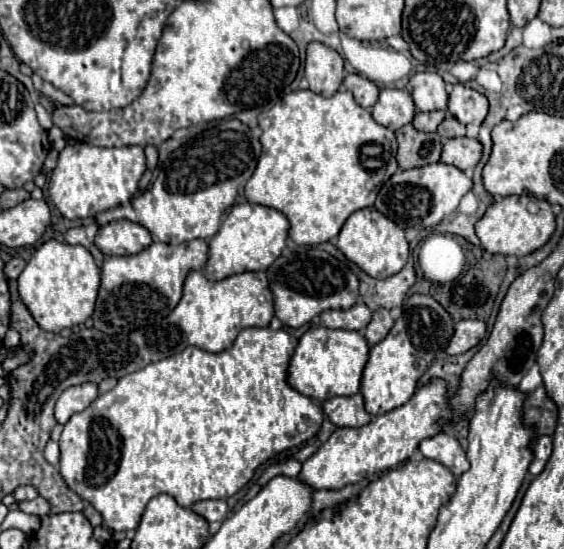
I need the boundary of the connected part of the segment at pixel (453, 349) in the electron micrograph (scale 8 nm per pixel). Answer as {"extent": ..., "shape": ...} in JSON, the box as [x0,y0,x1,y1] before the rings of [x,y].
{"extent":[445,319,487,355],"shape":[[[461,319],[461,321],[455,321],[453,327],[455,327],[453,337],[445,347],[445,353],[449,355],[461,355],[469,351],[485,337],[485,331],[487,331],[485,323],[479,319]]]}

